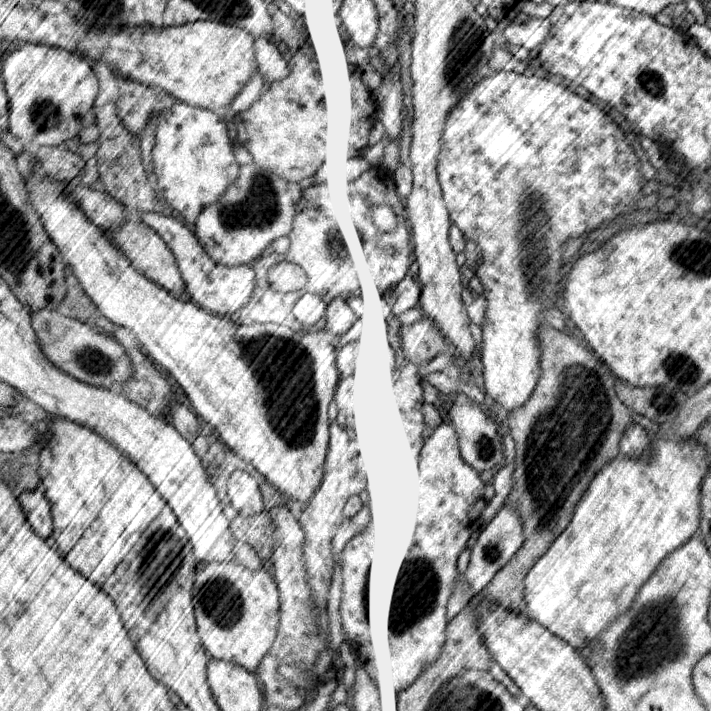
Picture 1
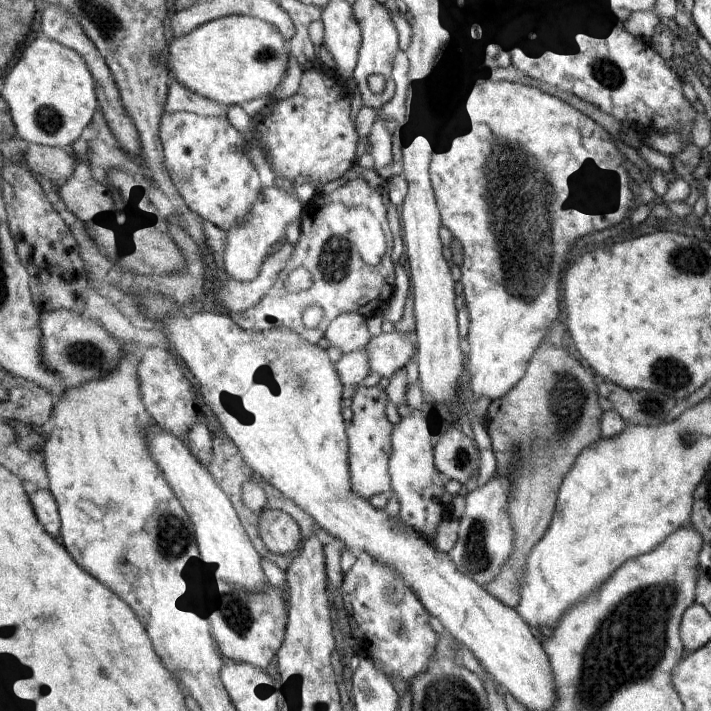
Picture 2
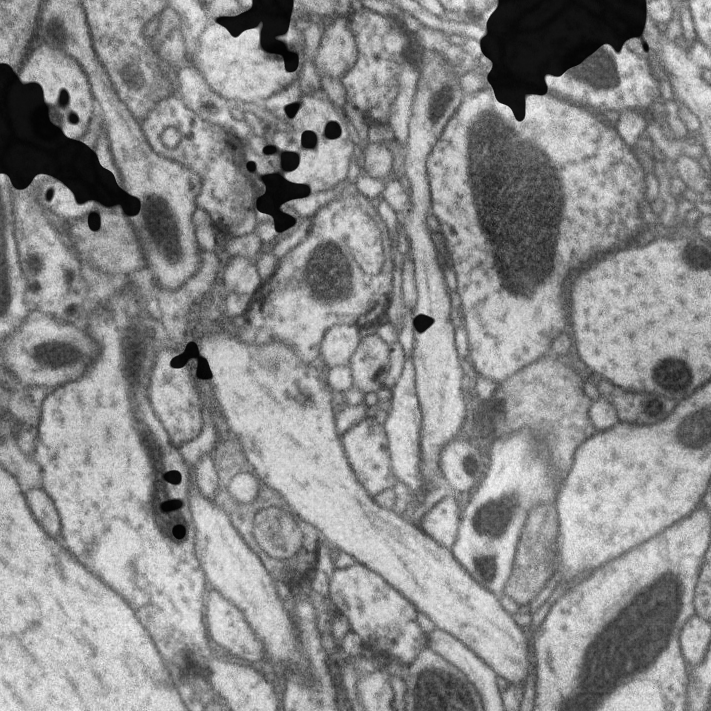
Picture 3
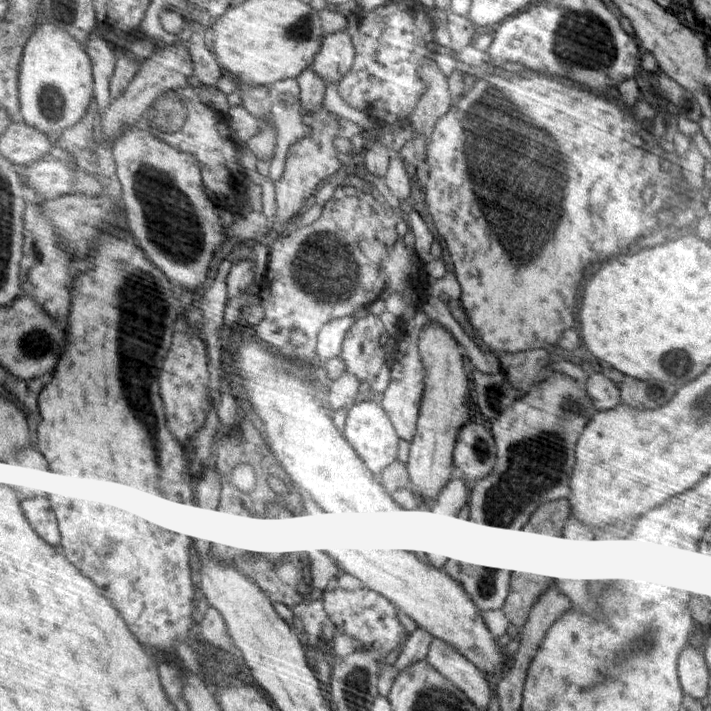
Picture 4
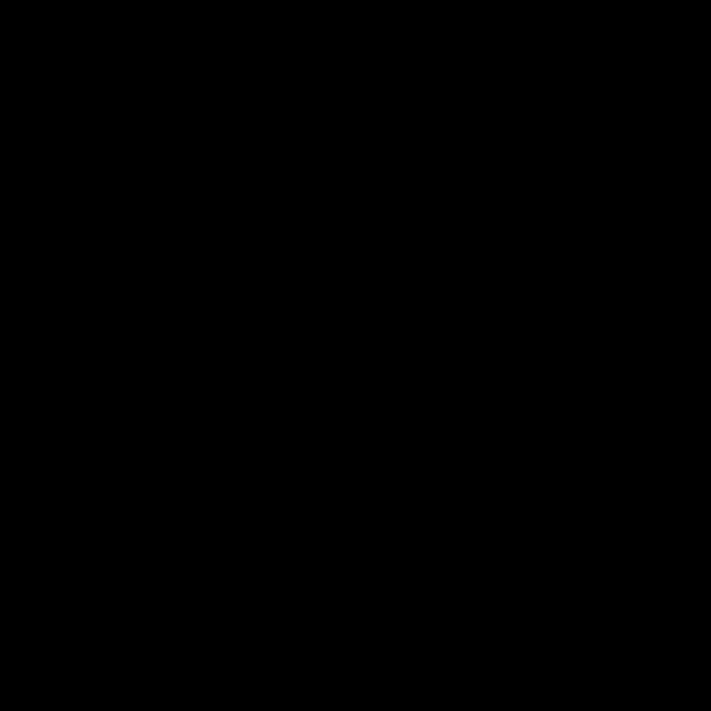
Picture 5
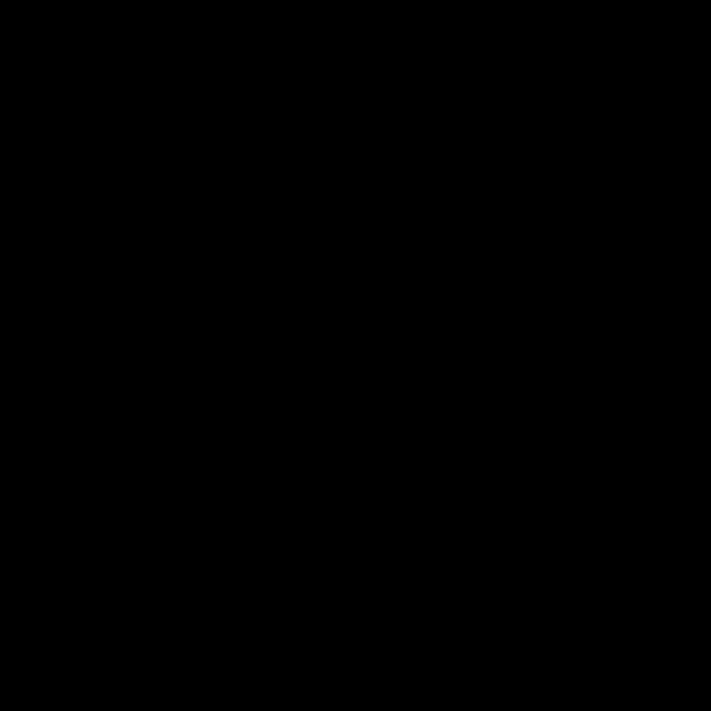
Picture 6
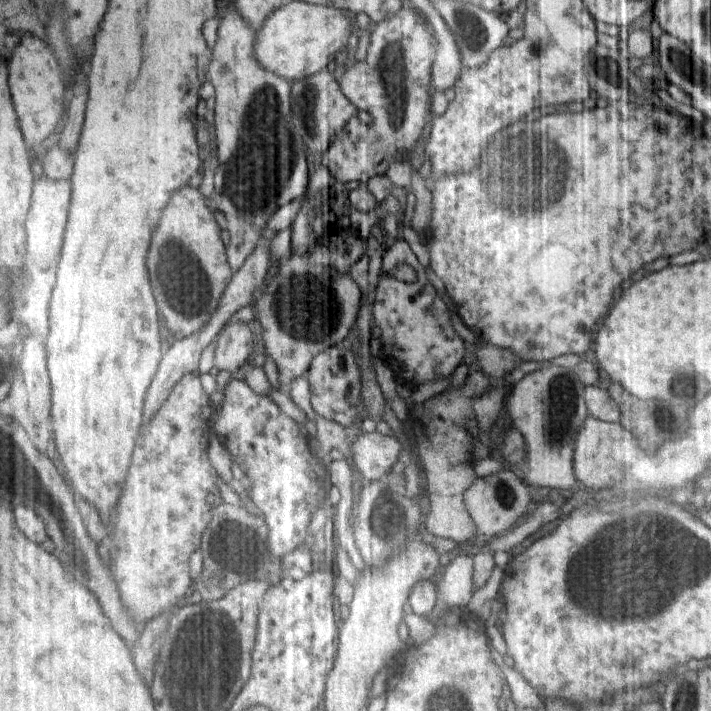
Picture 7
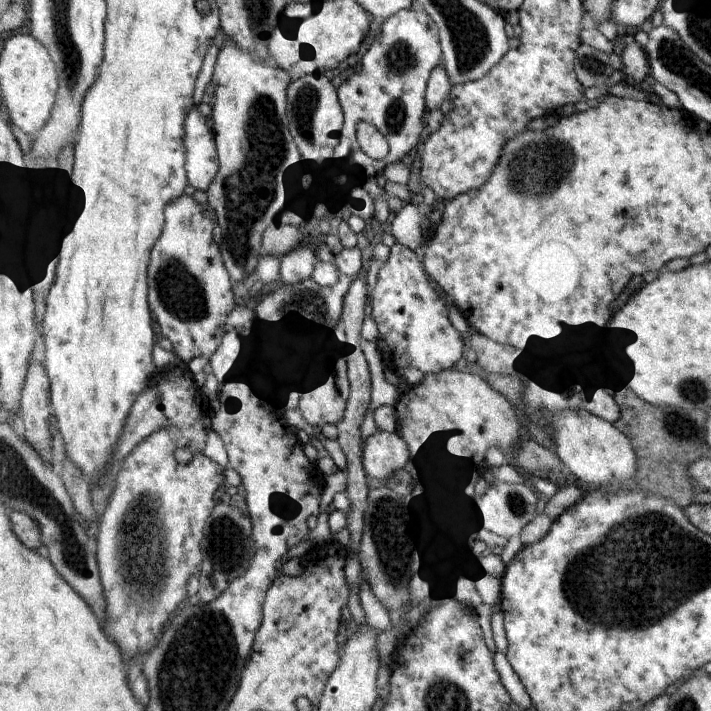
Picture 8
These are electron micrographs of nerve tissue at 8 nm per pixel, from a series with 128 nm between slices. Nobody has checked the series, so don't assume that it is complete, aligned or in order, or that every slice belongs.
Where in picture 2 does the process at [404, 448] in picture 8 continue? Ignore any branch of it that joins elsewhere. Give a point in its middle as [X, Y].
[370, 432]

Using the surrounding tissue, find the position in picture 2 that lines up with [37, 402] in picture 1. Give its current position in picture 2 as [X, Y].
[53, 401]

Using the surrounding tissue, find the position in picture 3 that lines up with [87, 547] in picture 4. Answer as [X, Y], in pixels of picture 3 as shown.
[89, 536]

